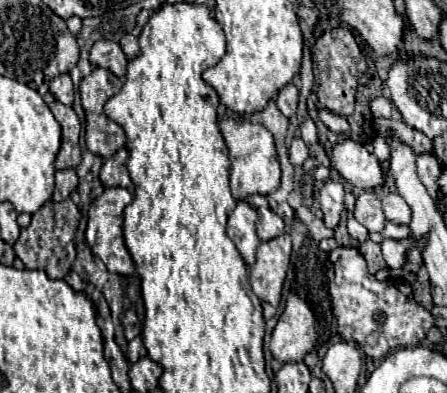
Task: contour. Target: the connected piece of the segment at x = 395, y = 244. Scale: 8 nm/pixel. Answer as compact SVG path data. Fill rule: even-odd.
M405 237L405 239L383 239L381 249L383 249L385 263L389 267L403 267L407 261L407 253L411 249L411 239L409 237Z

